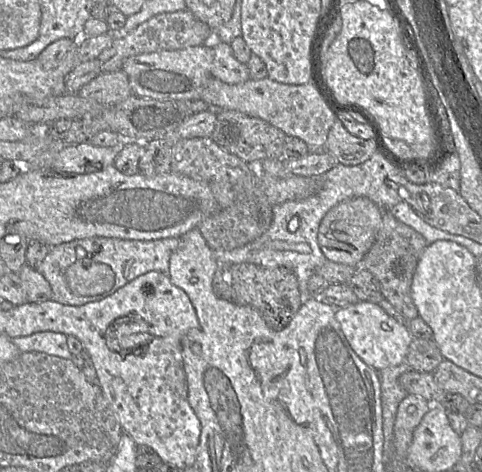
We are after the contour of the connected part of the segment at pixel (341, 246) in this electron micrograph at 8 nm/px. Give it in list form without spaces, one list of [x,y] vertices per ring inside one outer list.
[[[367,197],[345,200],[331,208],[321,220],[317,241],[330,262],[359,267],[382,226],[383,209]]]

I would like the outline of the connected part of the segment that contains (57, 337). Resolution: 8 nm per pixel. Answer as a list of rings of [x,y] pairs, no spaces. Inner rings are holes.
[[[52,331],[36,332],[29,336],[12,338],[11,341],[22,352],[43,352],[72,360],[68,349],[67,335]]]

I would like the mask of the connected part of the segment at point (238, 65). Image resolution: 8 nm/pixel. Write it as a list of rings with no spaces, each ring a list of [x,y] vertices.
[[[221,42],[213,50],[211,77],[227,84],[240,84],[250,79],[247,65],[235,58],[229,44]]]

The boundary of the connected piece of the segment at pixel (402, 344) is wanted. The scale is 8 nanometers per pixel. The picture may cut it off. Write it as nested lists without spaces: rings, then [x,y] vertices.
[[[358,301],[344,308],[335,308],[335,318],[350,347],[370,367],[379,371],[406,362],[408,349],[414,337],[407,325],[396,321],[378,304]]]

